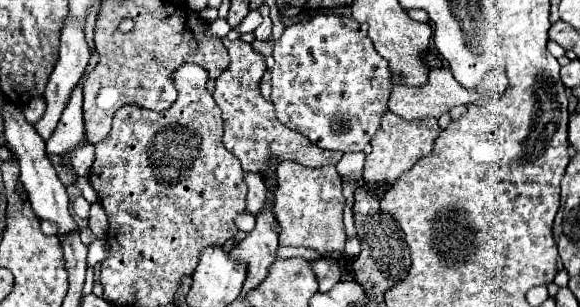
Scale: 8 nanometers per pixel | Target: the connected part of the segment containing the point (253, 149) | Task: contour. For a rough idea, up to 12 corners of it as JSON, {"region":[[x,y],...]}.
{"region":[[222,39],[228,69],[216,79],[224,147],[244,171],[270,157],[336,165],[282,125],[258,83],[266,61],[252,45]]}

